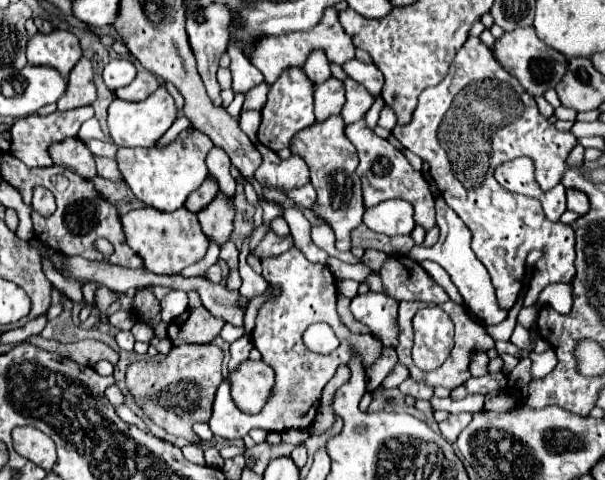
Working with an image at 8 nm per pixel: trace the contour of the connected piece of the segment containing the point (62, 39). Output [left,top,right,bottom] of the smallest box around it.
[26,29,82,77]

